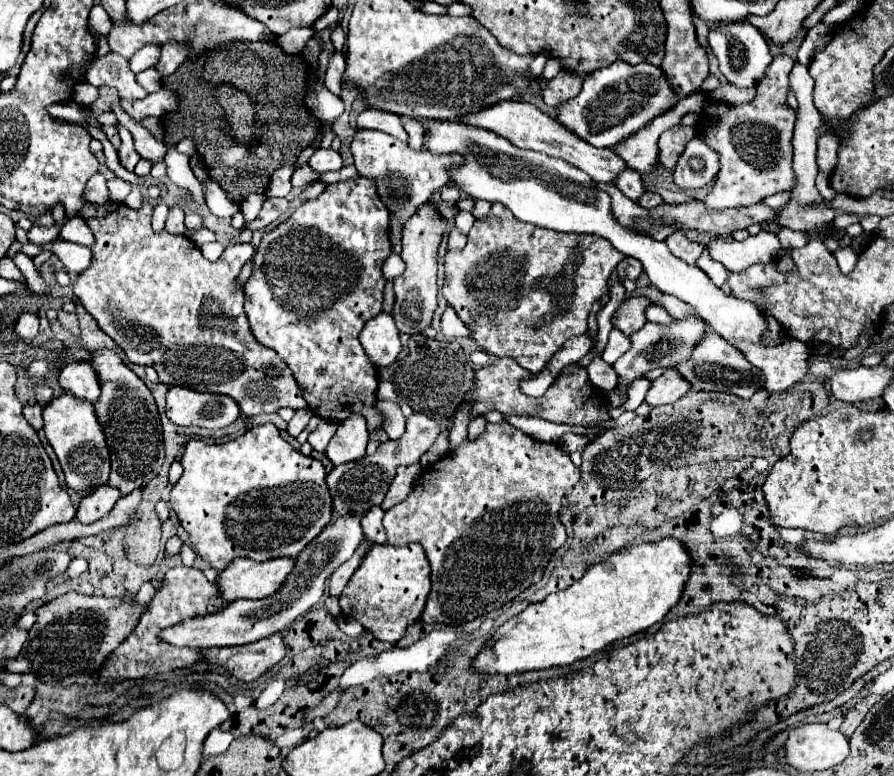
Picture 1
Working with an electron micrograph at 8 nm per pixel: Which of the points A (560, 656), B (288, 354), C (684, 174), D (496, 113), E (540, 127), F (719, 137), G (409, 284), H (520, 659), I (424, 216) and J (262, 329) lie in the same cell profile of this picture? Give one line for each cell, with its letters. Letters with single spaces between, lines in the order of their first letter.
A H
B J
C
D E
F
G I

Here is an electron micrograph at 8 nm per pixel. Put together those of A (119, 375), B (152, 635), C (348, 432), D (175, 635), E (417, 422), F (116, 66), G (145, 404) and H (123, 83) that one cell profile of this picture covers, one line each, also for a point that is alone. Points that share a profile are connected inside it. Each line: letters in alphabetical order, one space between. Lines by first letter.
A G
B
C
D
E
F H

